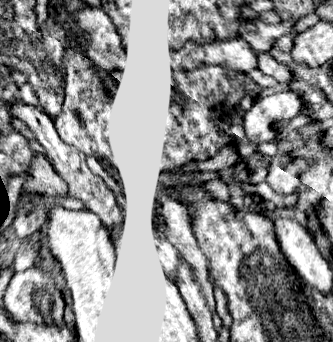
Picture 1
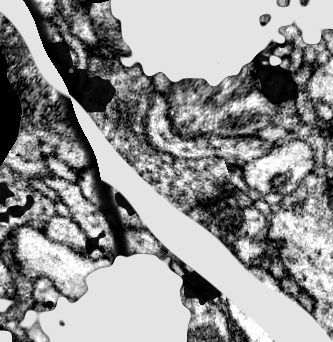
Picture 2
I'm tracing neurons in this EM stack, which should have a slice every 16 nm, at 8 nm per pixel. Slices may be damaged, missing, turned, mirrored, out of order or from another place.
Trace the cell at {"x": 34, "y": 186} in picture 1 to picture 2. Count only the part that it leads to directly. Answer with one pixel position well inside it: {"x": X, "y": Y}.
{"x": 59, "y": 229}

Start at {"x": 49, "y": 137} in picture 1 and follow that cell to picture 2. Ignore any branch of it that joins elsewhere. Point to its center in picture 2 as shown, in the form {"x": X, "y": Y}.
{"x": 88, "y": 216}

